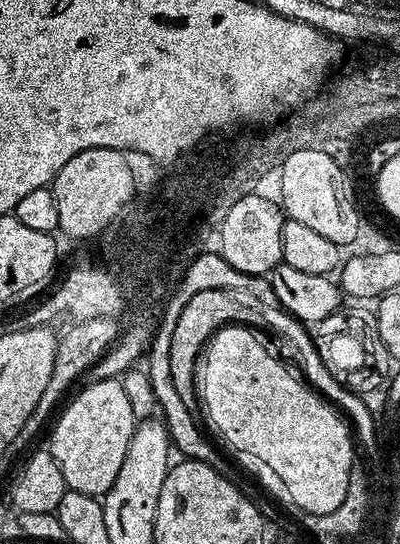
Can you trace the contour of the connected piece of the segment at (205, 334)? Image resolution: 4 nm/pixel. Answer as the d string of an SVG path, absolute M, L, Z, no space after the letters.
M214 289L213 291L197 291L185 307L181 307L181 315L177 315L177 327L173 327L173 335L167 341L167 354L169 355L169 368L173 375L173 387L177 387L181 400L189 411L198 414L201 409L201 393L197 388L197 362L207 347L208 341L218 329L232 323L255 323L260 317L267 320L267 325L275 329L282 323L285 313L282 308L264 308L262 303L253 299L245 291L233 291L232 289Z

